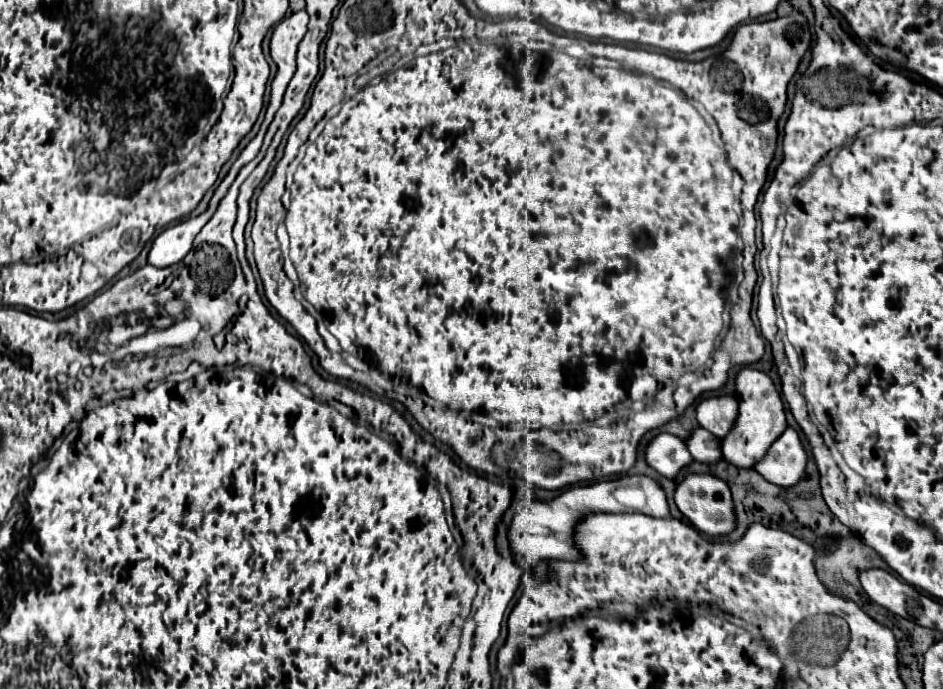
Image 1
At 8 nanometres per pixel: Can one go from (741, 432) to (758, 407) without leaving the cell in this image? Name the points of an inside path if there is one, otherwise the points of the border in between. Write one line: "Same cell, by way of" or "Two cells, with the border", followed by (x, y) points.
Same cell, by way of (747, 419)

